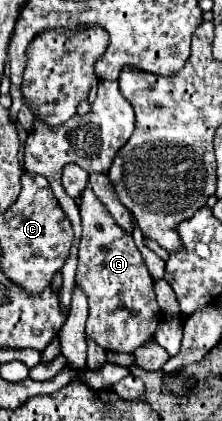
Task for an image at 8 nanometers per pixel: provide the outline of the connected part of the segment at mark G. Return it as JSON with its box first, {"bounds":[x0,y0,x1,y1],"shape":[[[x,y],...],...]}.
{"bounds":[76,181,162,353],"shape":[[[90,181],[80,199],[84,231],[78,251],[76,283],[88,295],[90,305],[86,335],[104,351],[132,353],[140,345],[154,341],[154,333],[162,317],[162,311],[156,303],[152,277],[136,243],[132,241],[132,235],[124,233],[124,229],[118,229],[108,209],[104,209],[100,199],[92,193]]]}

